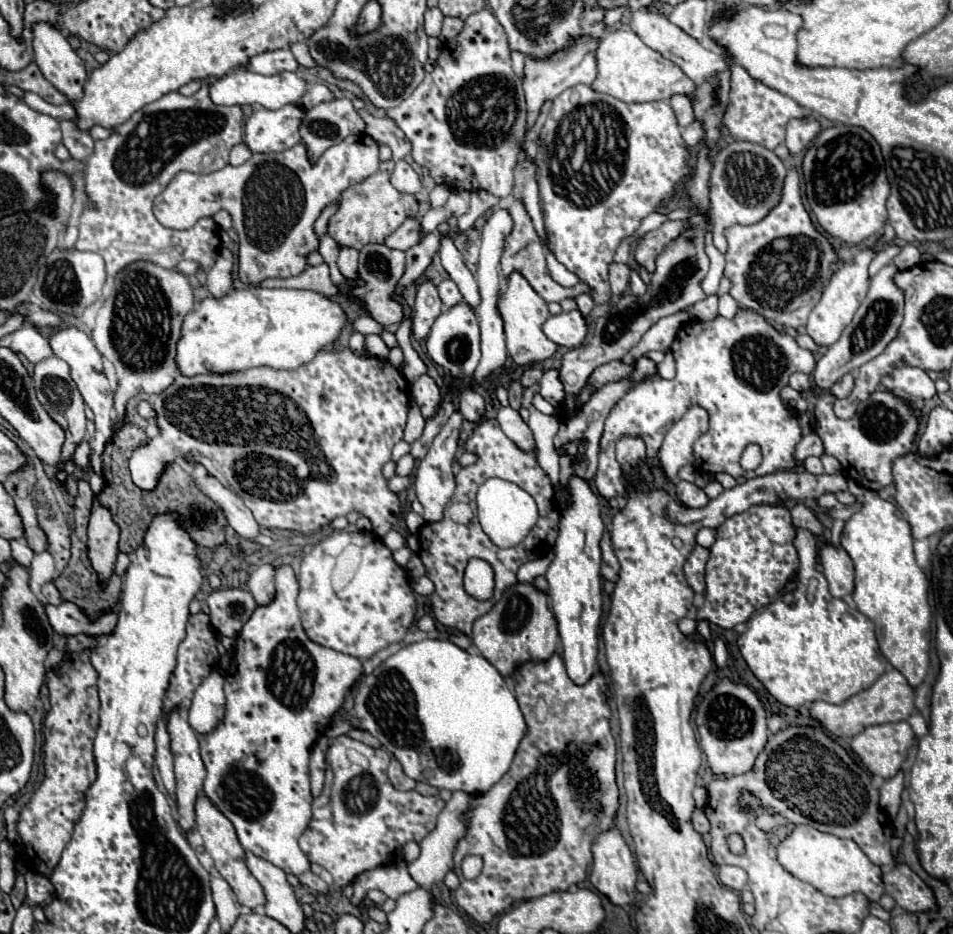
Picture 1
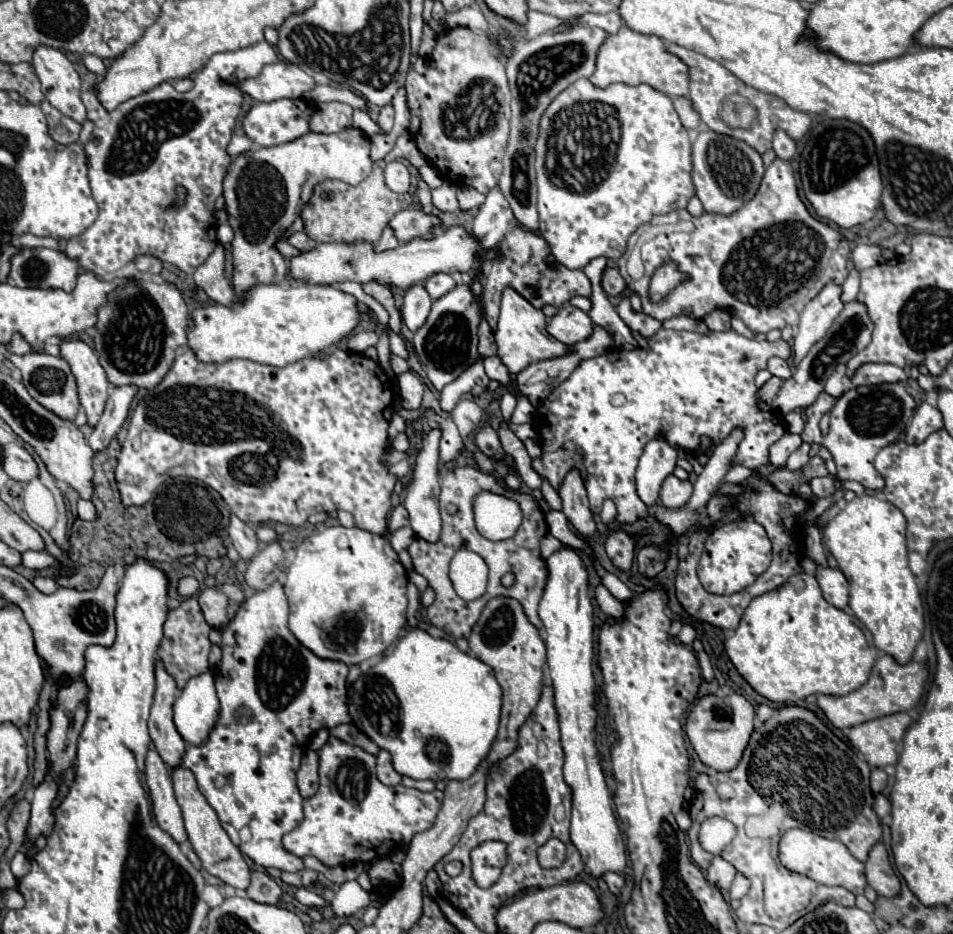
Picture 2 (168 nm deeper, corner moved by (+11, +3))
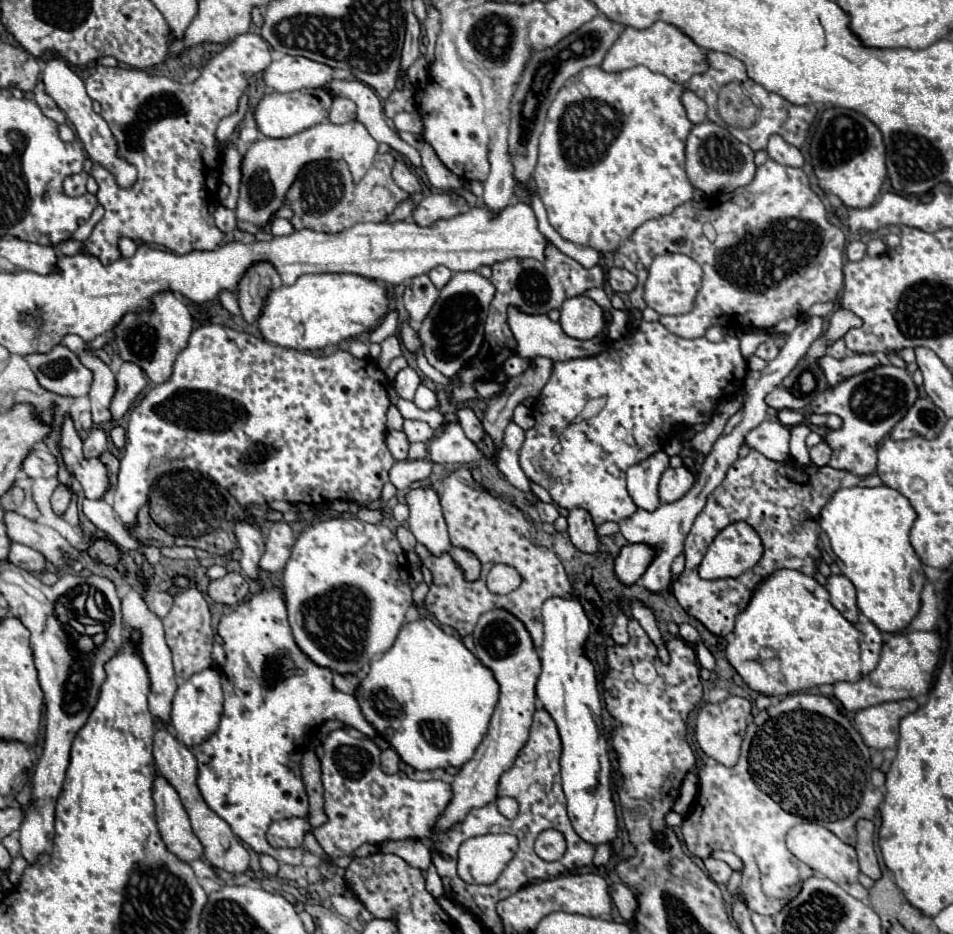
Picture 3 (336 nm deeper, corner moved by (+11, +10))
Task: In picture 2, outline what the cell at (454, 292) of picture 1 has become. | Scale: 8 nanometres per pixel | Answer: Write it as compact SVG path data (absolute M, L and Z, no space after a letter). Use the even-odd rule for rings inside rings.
M434 274L434 276L430 276L430 278L424 282L424 288L428 290L428 294L430 294L432 300L444 296L444 294L450 292L454 286L456 286L456 282L454 282L454 278L452 278L450 274Z

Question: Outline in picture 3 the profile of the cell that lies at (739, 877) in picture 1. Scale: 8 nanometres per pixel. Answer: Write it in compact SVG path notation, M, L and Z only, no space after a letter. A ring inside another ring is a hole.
M708 857L708 859L704 861L704 865L706 865L706 871L710 873L710 877L712 877L716 883L728 883L728 879L730 879L730 875L732 875L732 869L730 869L724 861L718 861L718 859L714 859L714 857Z

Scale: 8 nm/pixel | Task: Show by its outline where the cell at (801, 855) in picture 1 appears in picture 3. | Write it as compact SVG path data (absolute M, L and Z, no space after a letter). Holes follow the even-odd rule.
M802 823L802 825L796 825L796 827L792 827L788 831L786 845L788 845L788 851L792 855L796 855L802 863L806 863L808 867L812 867L816 873L822 873L824 877L832 879L834 883L846 887L846 885L858 881L860 869L858 869L858 859L856 859L854 847L850 847L844 841L840 841L826 827L822 827L818 823Z

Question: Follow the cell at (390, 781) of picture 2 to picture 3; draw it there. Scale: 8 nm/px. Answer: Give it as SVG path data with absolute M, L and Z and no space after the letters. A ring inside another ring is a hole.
M384 749L382 755L380 755L380 763L382 763L382 771L392 775L392 773L398 773L398 763L400 763L400 757L394 749Z

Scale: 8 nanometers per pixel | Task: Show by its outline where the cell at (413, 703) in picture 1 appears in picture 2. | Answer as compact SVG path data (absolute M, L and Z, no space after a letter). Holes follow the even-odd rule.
M414 628L400 638L394 652L382 658L366 676L360 676L348 688L348 696L358 714L358 728L376 742L382 750L392 754L394 768L402 776L414 780L466 780L490 746L498 732L502 690L496 682L494 670L482 660L462 652L450 640L436 640L428 632Z

